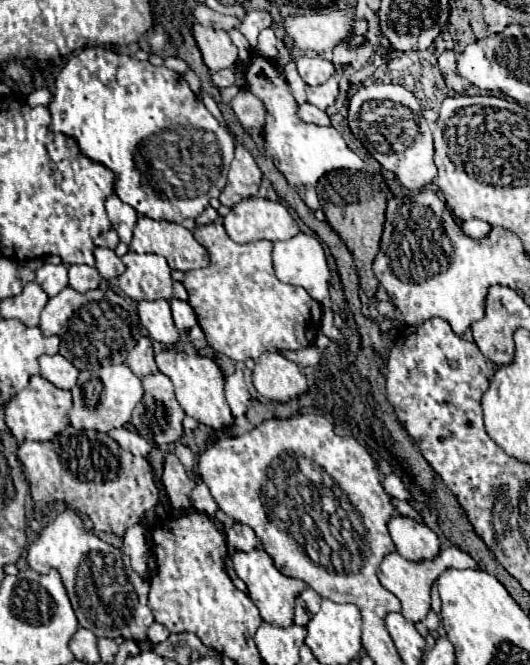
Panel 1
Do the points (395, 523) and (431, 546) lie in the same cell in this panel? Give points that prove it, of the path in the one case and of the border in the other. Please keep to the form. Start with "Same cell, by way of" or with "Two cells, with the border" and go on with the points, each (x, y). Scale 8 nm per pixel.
Same cell, by way of (417, 534), (426, 536)

